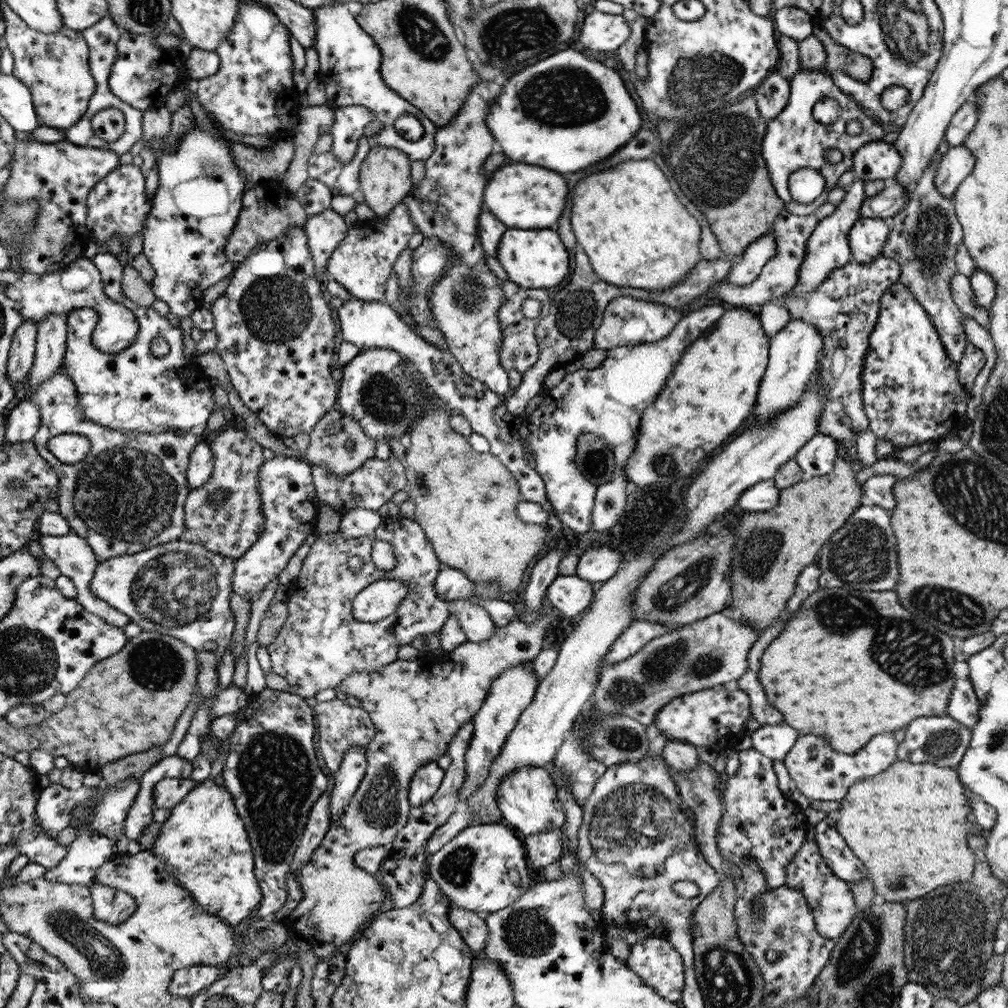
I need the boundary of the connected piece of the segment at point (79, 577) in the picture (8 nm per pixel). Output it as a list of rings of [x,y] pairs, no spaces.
[[[73,531],[64,536],[37,535],[37,538],[44,554],[56,563],[61,574],[70,577],[74,581],[75,587],[77,588],[75,598],[82,603],[88,611],[91,611],[92,614],[99,615],[100,618],[111,623],[112,626],[124,628],[131,622],[129,616],[126,616],[126,614],[116,610],[111,604],[100,600],[95,594],[92,594],[90,584],[92,577],[95,576],[95,570],[98,568],[100,560],[92,546],[87,542],[87,539]]]

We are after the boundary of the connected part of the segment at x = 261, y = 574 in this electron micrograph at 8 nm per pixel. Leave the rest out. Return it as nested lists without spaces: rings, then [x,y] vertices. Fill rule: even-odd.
[[[298,451],[295,456],[276,454],[274,458],[263,462],[263,465],[259,468],[259,493],[261,494],[264,510],[262,536],[242,557],[235,559],[234,592],[246,597],[248,600],[258,598],[268,582],[286,568],[286,564],[292,558],[292,554],[300,548],[304,538],[314,531],[314,524],[316,524],[314,472],[311,470],[311,464],[303,460]]]

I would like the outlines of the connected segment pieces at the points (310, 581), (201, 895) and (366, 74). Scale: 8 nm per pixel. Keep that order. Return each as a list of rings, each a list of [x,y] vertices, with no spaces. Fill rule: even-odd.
[[[403,516],[389,517],[368,537],[345,537],[340,531],[321,533],[311,545],[304,559],[300,574],[288,584],[286,600],[288,616],[286,624],[280,629],[279,636],[267,646],[272,661],[272,671],[282,676],[290,684],[289,691],[302,698],[310,698],[328,688],[338,686],[353,672],[376,672],[394,662],[402,646],[409,645],[415,639],[427,634],[439,634],[446,619],[450,615],[447,602],[438,598],[435,591],[435,578],[439,574],[442,563],[435,553],[434,546],[415,520]],[[384,540],[392,545],[395,551],[396,564],[392,570],[380,570],[373,561],[373,541]],[[360,556],[364,566],[360,572],[349,569],[349,558]],[[382,579],[401,580],[408,588],[397,611],[376,622],[364,622],[354,615],[354,600],[362,590],[374,581]]]
[[[213,779],[200,782],[174,808],[170,818],[162,822],[160,836],[155,840],[152,854],[160,856],[164,864],[174,868],[177,879],[191,892],[195,901],[209,913],[223,918],[232,928],[250,916],[262,900],[255,875],[254,854],[248,838],[246,823],[236,810],[234,799]]]
[[[335,3],[311,9],[315,18],[316,36],[315,48],[320,64],[316,79],[322,84],[327,94],[326,104],[336,109],[346,106],[365,106],[375,112],[375,118],[383,122],[382,133],[377,136],[376,145],[398,147],[413,160],[426,160],[435,152],[435,134],[438,126],[425,115],[419,107],[412,106],[395,90],[384,82],[382,77],[383,53],[378,43],[368,35],[359,25],[358,20],[350,13],[346,3]],[[412,114],[424,125],[424,134],[420,140],[410,142],[406,140],[396,128],[394,122],[404,116]]]

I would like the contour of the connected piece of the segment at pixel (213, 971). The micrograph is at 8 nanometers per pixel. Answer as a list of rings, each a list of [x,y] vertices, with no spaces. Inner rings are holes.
[[[196,965],[180,969],[171,982],[171,992],[176,997],[193,998],[209,987],[218,978],[218,973],[223,974],[224,968]]]

